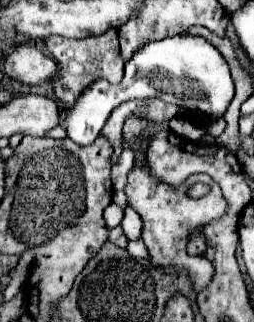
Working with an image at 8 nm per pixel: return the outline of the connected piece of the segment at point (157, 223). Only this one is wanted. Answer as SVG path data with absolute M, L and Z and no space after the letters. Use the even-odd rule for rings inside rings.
M135 163L135 167L129 171L129 181L125 185L125 193L129 197L129 205L141 215L143 219L143 243L149 251L149 259L151 263L165 271L169 269L171 273L179 273L179 271L187 271L191 283L193 283L193 291L199 293L204 289L212 280L214 274L214 267L207 261L207 259L201 259L201 257L191 257L187 255L185 251L185 243L187 243L187 233L189 229L193 227L201 227L203 223L207 221L213 221L213 219L219 219L225 209L227 209L227 201L223 199L221 195L221 189L219 185L209 177L209 175L191 175L187 181L185 181L185 189L183 185L179 189L171 189L167 185L161 185L159 181L155 181L151 175L149 175L149 169L141 163ZM199 181L205 181L211 185L211 193L201 197L201 199L191 199L187 195L187 189Z

